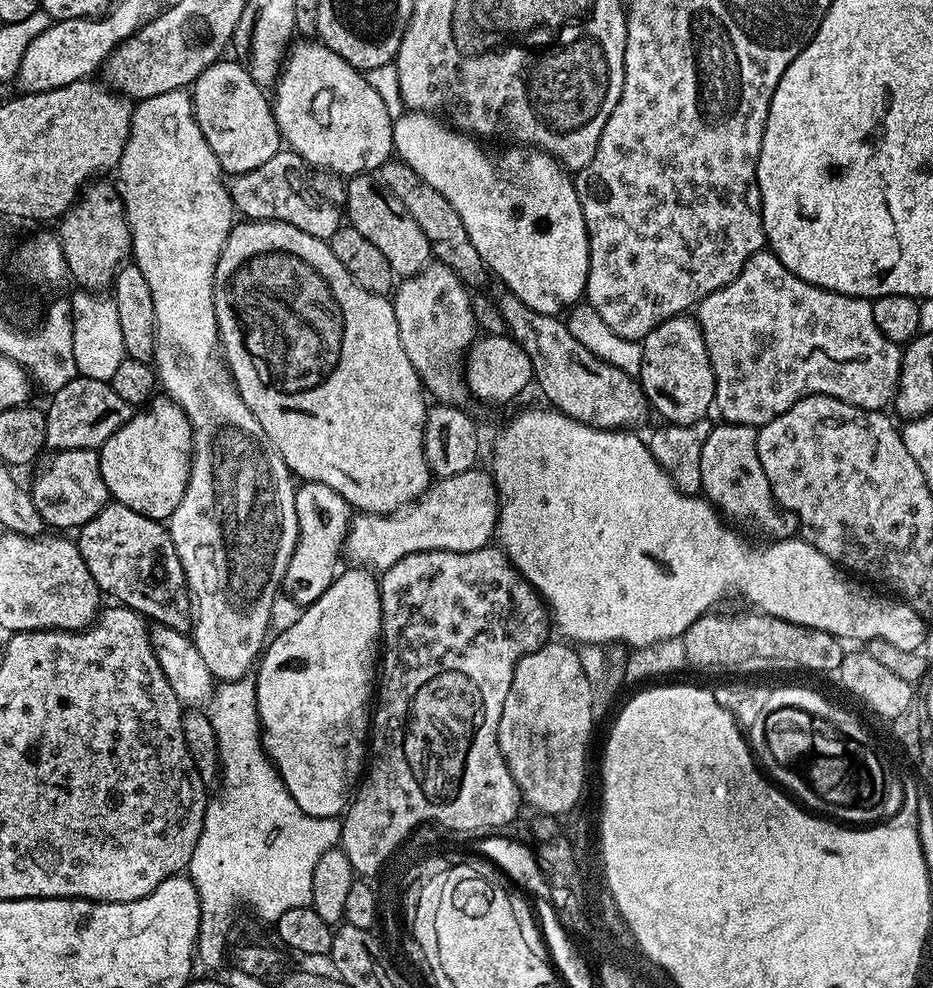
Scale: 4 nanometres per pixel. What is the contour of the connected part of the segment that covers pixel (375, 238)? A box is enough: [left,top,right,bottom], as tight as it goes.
[343,175,433,278]

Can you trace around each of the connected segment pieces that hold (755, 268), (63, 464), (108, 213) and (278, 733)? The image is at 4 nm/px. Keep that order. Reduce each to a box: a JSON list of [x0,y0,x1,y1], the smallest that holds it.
[[694,250,904,430],[30,449,110,530],[58,186,132,290],[254,566,382,818]]

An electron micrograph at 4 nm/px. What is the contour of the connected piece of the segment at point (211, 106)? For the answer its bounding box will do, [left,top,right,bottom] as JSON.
[190,58,282,178]

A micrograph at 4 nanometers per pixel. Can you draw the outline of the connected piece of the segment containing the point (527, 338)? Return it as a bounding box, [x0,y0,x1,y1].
[498,294,650,430]

